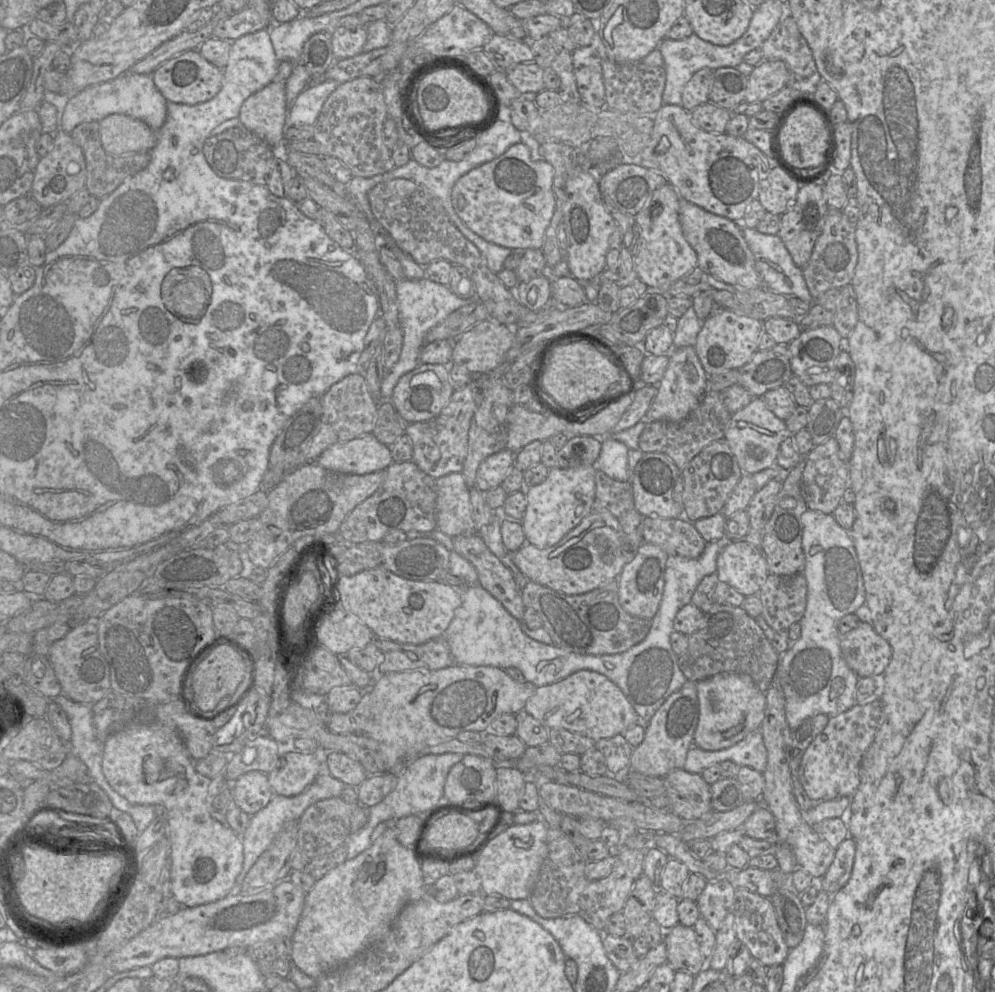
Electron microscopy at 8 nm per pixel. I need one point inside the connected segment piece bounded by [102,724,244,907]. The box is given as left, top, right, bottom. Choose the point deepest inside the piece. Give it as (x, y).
(147, 764)

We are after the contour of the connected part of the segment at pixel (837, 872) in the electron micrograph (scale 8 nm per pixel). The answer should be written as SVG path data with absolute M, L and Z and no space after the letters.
M848 836L835 851L835 857L826 873L821 877L821 890L834 895L848 882L855 859L856 842Z

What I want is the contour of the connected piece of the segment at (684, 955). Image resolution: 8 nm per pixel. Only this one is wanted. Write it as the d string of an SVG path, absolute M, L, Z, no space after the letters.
M679 923L665 931L663 942L667 949L667 963L675 971L687 971L693 976L699 974L707 965L707 960L700 952L693 927Z

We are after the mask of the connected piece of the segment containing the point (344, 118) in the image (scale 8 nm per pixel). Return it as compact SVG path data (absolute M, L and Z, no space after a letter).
M364 76L340 83L325 101L313 126L313 140L321 147L321 157L339 159L353 177L371 178L395 168L390 151L383 142L382 128L387 106L379 80Z

